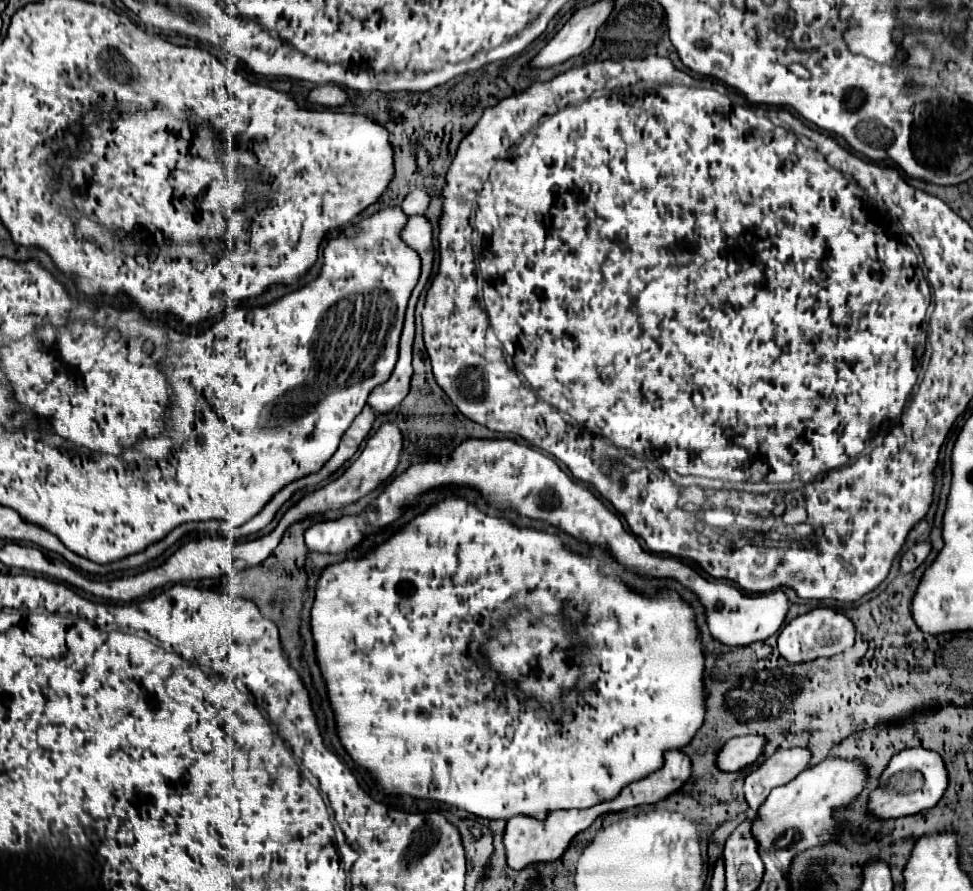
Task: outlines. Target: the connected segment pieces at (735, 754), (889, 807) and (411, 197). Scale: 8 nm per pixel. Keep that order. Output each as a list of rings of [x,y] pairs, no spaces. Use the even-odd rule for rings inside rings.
[[[755,735],[733,737],[717,751],[717,767],[723,771],[739,771],[751,765],[763,751],[763,741],[765,737]]]
[[[923,747],[903,749],[897,755],[893,755],[893,759],[889,761],[889,765],[883,769],[883,773],[879,777],[879,785],[869,795],[867,813],[873,815],[875,819],[881,819],[881,821],[915,815],[915,813],[919,813],[923,809],[935,807],[937,801],[943,797],[945,789],[947,789],[947,773],[945,773],[943,759],[937,753],[931,753],[929,749],[923,749]],[[893,775],[895,775],[895,781],[899,781],[899,783],[905,785],[905,791],[897,789],[899,785],[893,785],[893,789],[889,789],[885,785]]]
[[[417,189],[417,191],[411,191],[411,193],[403,199],[401,211],[403,211],[407,217],[411,217],[411,215],[421,215],[421,213],[425,213],[427,205],[429,205],[429,195],[427,195],[425,191]]]

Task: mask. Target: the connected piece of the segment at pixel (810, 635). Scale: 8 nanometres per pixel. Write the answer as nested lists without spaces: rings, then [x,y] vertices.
[[[817,607],[801,617],[795,617],[781,629],[777,637],[777,649],[781,657],[789,663],[805,663],[817,657],[831,657],[835,653],[841,653],[843,649],[849,649],[853,643],[855,643],[855,625],[843,613],[837,613],[829,607]]]

